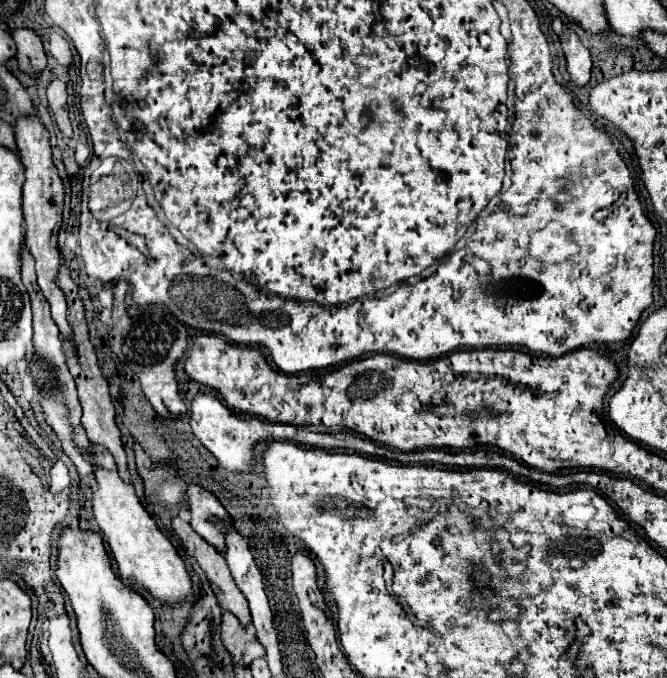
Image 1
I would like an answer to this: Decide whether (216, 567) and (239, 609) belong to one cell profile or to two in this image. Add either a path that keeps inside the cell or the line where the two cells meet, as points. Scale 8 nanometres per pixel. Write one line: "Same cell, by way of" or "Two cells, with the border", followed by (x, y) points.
Same cell, by way of (228, 588)

